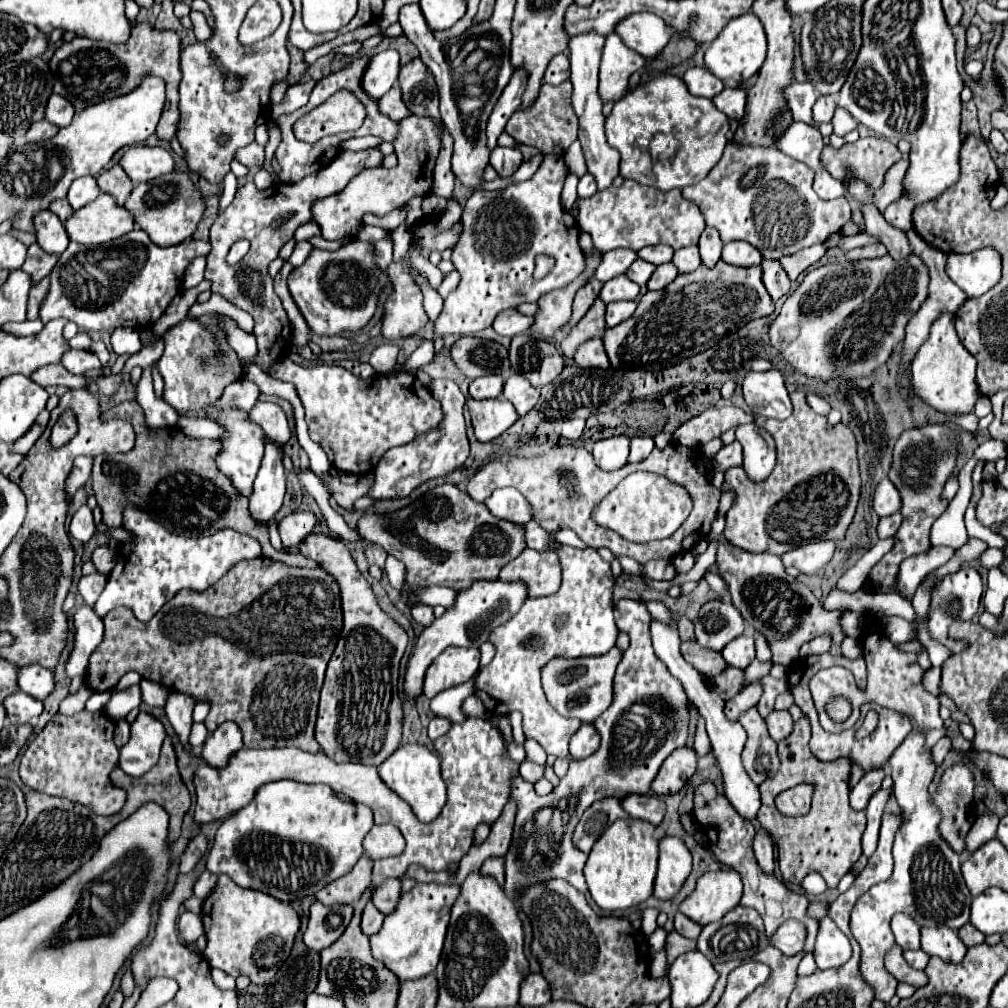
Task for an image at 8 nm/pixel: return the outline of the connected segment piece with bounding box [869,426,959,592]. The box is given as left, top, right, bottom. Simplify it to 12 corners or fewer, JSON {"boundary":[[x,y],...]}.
{"boundary":[[947,426],[901,434],[889,470],[903,498],[895,546],[873,566],[891,592],[899,562],[929,548],[957,458]]}

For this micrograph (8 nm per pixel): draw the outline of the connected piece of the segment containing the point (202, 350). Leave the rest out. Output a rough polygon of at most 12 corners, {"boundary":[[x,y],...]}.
{"boundary":[[195,320],[163,336],[163,398],[201,410],[235,380],[217,368],[213,336]]}

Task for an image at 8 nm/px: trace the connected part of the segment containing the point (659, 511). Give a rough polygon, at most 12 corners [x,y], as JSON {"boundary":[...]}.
{"boundary":[[651,472],[624,478],[591,512],[629,542],[669,538],[691,498]]}

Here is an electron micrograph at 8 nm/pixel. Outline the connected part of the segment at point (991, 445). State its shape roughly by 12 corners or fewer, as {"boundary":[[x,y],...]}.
{"boundary":[[997,440],[983,442],[973,460],[997,462],[1007,456],[1005,444]]}

